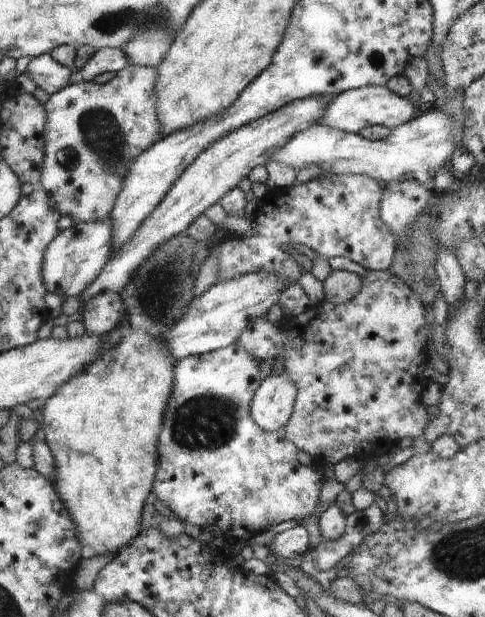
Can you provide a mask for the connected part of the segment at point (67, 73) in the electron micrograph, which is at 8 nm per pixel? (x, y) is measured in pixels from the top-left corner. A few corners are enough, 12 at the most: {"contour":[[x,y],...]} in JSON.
{"contour":[[52,53],[35,57],[28,73],[51,96],[75,82],[75,69]]}

